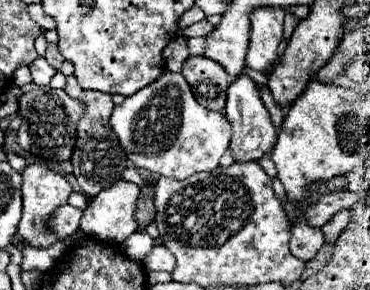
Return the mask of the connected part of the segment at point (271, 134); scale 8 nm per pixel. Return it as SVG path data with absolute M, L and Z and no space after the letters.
M245 72L239 74L227 90L227 106L225 106L225 116L233 128L231 136L231 150L235 154L235 160L249 162L249 160L259 160L265 152L273 150L273 142L277 140L277 130L271 124L269 110L265 108L257 84L247 76Z

